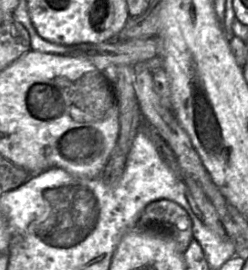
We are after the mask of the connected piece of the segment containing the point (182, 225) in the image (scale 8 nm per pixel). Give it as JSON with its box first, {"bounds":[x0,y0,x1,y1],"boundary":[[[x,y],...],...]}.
{"bounds":[136,200,192,253],"boundary":[[[168,200],[149,203],[141,212],[136,228],[167,232],[175,239],[181,253],[192,240],[192,223],[188,214]]]}

